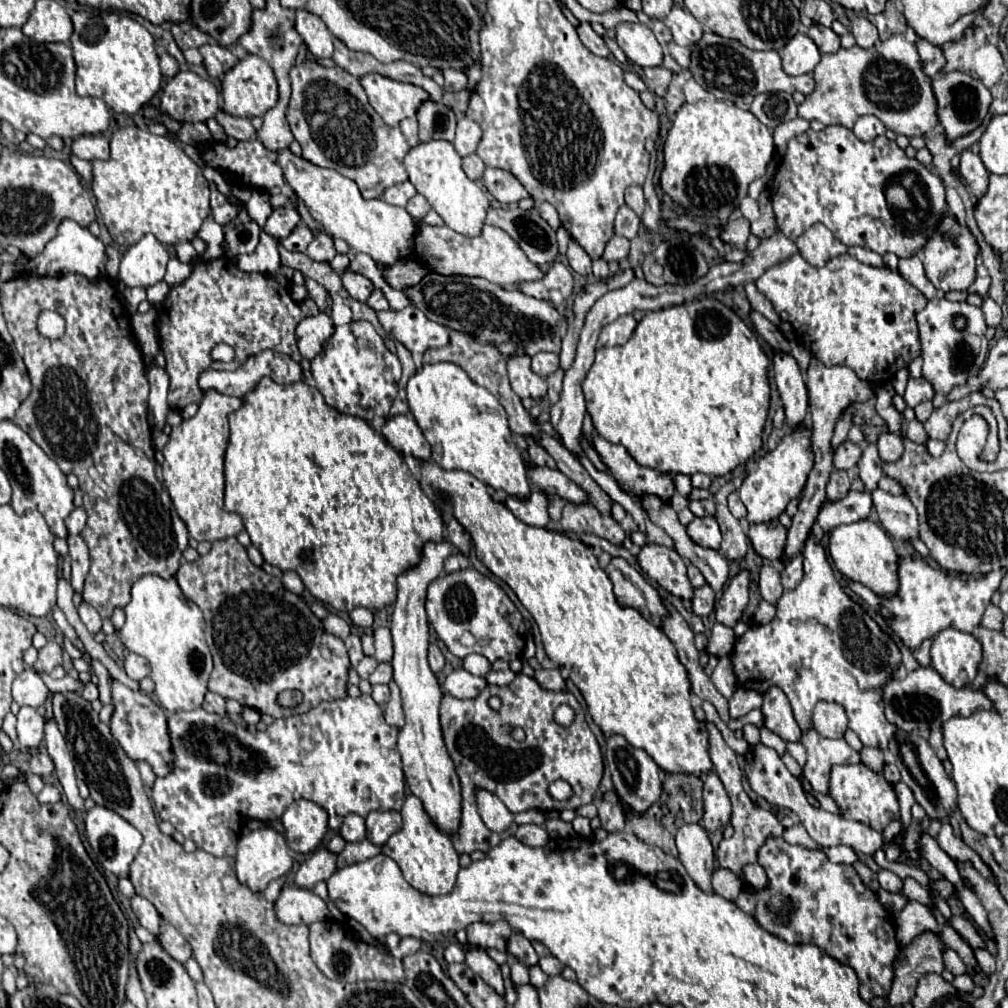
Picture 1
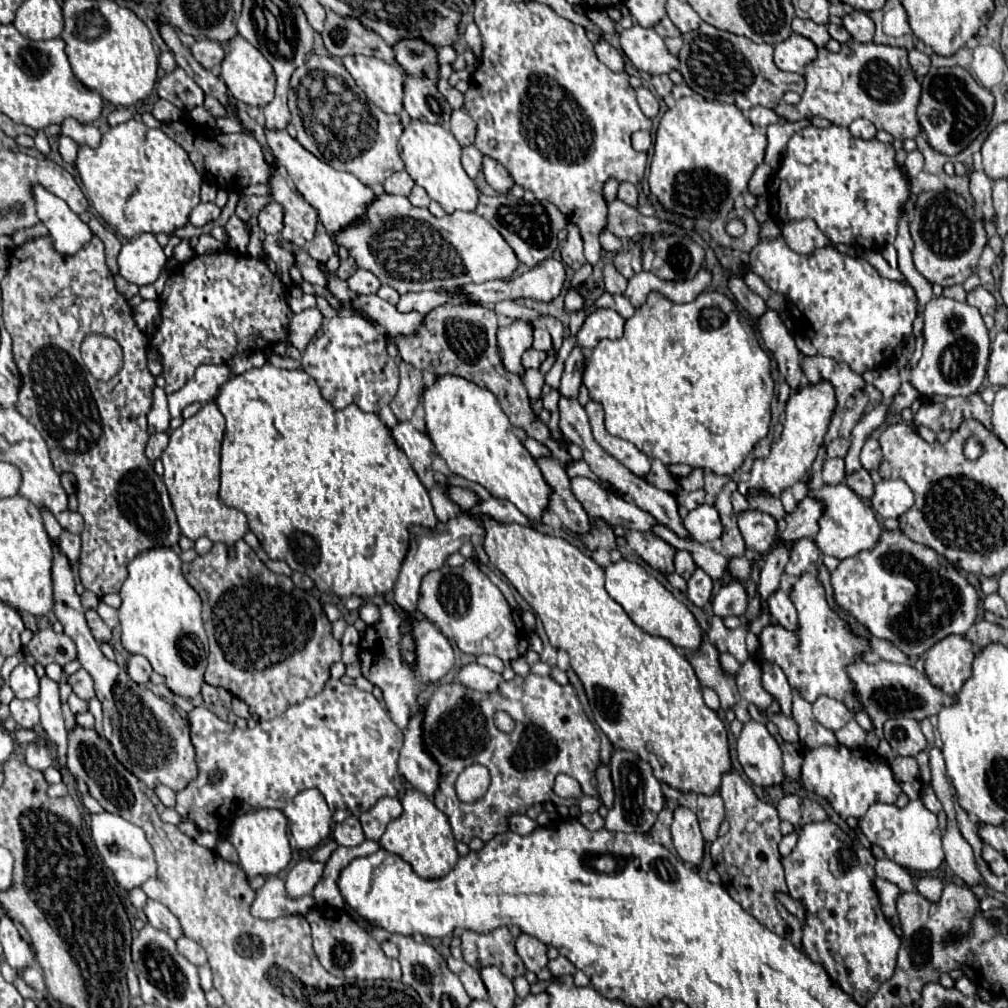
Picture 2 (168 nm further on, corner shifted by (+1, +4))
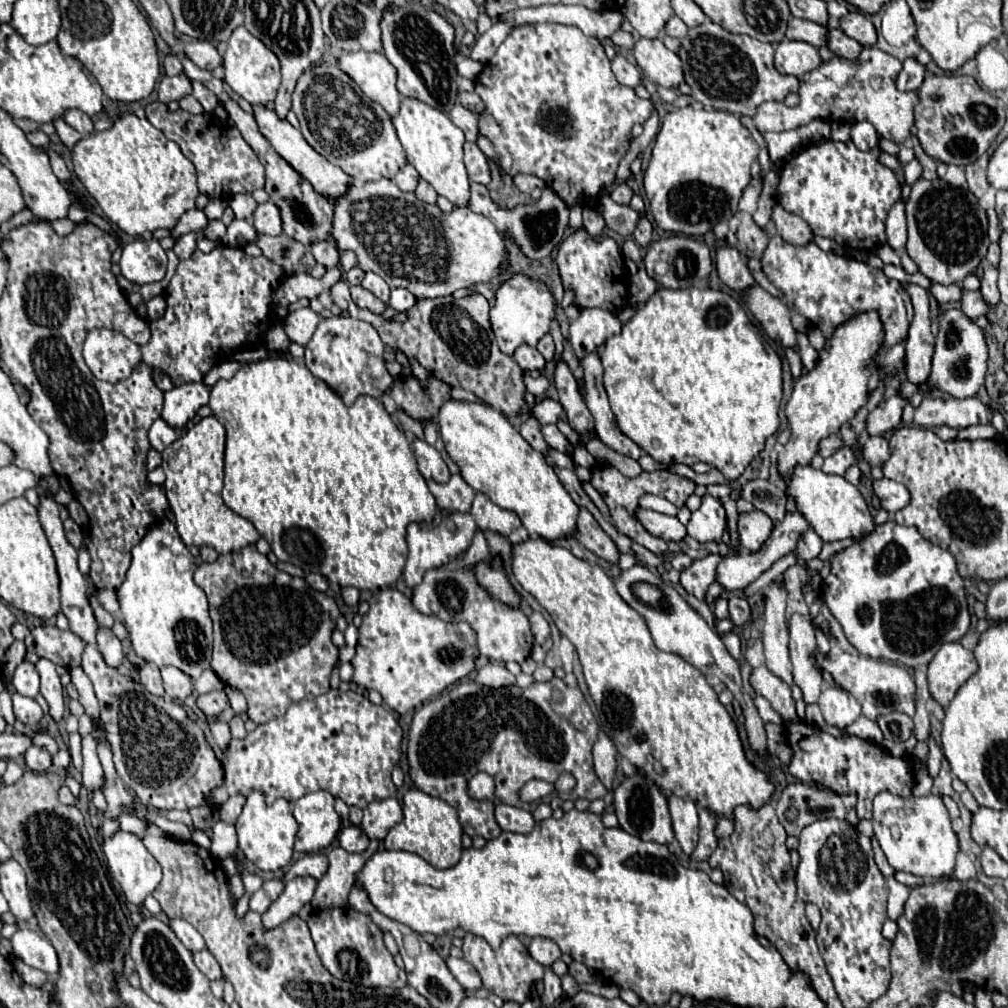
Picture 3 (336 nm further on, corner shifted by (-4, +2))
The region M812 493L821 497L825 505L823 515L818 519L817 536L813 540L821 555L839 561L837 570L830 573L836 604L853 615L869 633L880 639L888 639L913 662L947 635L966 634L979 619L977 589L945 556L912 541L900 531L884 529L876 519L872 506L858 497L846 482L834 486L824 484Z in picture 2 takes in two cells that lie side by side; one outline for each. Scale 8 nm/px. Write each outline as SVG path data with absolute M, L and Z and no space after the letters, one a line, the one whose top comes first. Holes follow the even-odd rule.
M846 482L834 484L834 486L824 484L819 490L814 490L812 493L821 497L823 505L825 505L823 515L821 519L818 519L817 536L813 537L821 555L831 556L840 561L853 557L861 551L872 551L877 546L884 528L876 519L872 506L858 497Z
M884 529L881 540L872 551L861 551L853 557L840 560L837 570L830 574L838 607L853 615L873 636L891 641L912 662L917 657L924 656L931 646L947 635L966 634L980 617L977 589L969 583L965 574L945 559L945 556L912 541L900 531Z

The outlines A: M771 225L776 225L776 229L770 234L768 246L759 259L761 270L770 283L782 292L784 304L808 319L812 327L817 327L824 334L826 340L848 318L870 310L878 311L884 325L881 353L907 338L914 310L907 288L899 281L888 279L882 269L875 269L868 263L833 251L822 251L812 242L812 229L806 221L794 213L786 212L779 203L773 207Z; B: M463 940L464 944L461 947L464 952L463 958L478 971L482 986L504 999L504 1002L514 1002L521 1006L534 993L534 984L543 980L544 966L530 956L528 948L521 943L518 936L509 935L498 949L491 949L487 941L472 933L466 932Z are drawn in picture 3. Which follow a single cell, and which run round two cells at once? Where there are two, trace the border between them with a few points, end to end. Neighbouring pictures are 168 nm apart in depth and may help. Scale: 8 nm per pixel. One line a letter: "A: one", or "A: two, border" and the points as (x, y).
A: two, border (774, 232), (792, 244), (798, 245), (811, 242)
B: one

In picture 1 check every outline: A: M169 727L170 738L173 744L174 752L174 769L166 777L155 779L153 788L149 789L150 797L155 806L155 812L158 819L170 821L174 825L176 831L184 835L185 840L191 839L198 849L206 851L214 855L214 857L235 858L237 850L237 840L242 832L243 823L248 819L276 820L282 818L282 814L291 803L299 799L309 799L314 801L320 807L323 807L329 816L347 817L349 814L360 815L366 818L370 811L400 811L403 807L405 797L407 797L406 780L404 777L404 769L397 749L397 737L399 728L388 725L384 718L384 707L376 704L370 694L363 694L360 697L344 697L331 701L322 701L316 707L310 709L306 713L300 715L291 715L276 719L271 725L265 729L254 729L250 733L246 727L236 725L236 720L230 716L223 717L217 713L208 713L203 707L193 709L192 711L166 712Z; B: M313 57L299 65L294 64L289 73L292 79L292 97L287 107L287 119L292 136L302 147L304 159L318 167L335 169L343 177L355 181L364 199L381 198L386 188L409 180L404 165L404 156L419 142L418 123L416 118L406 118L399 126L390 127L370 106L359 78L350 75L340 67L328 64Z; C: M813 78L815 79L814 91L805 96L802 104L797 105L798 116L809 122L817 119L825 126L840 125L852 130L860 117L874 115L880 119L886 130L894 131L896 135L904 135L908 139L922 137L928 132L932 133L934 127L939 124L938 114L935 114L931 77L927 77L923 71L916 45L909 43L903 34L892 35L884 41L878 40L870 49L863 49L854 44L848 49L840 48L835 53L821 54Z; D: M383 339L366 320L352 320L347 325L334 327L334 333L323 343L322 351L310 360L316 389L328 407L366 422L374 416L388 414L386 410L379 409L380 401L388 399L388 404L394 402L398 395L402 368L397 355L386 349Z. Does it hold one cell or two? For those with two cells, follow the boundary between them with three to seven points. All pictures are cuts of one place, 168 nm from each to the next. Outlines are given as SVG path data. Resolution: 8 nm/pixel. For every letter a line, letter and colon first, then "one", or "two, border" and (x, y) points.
A: one
B: one
C: one
D: one

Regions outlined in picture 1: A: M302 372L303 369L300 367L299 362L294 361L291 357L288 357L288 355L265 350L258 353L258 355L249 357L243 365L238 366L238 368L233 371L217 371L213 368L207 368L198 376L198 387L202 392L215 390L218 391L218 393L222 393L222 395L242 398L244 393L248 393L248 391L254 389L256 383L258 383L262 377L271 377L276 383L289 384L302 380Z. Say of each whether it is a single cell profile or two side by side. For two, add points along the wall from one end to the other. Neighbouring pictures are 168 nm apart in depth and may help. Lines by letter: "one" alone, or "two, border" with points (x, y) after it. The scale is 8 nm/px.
A: one

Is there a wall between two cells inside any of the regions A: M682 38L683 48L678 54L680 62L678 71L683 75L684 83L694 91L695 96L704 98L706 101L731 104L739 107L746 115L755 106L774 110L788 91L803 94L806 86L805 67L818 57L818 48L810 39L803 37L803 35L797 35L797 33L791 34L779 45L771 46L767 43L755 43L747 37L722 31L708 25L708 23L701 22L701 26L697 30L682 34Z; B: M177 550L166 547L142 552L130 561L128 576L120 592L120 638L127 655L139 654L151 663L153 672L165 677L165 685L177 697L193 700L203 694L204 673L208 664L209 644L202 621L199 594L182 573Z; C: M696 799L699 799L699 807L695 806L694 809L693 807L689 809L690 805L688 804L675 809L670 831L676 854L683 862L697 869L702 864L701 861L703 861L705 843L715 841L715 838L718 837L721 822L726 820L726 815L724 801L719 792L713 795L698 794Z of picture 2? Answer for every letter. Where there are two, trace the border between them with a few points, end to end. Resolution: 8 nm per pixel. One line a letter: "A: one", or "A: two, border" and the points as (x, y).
A: two, border (774, 46), (773, 62), (778, 68), (803, 74)
B: one
C: two, border (694, 808), (699, 825), (705, 842)

